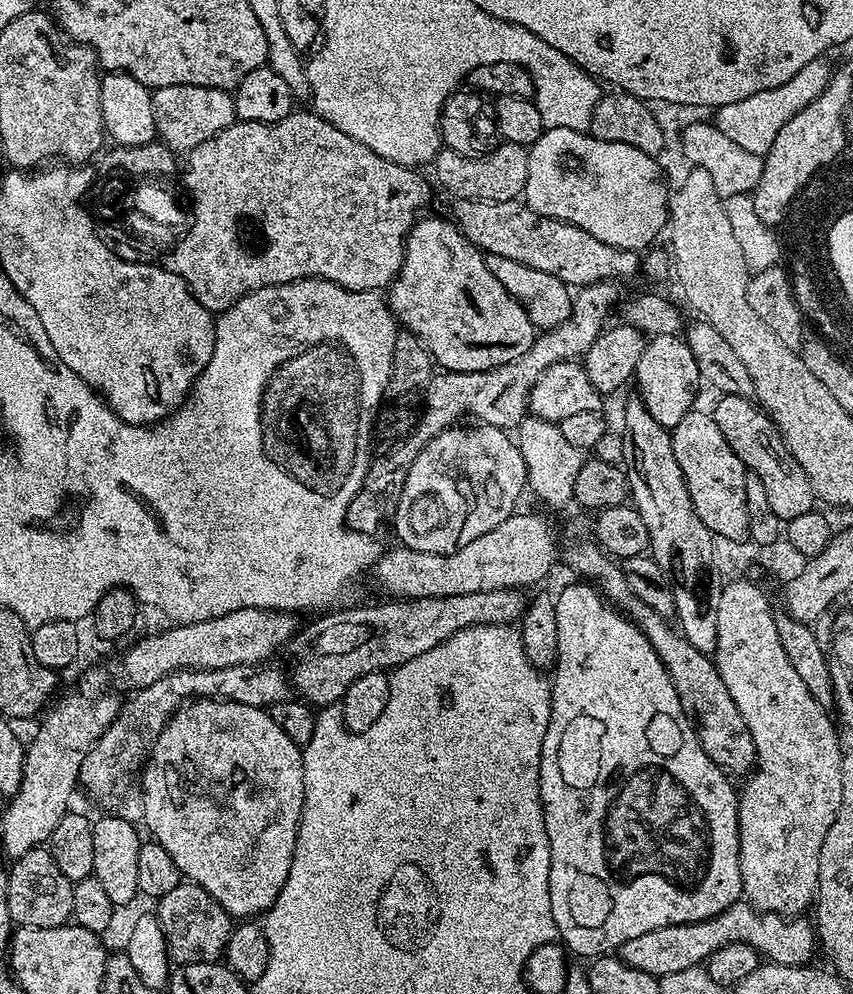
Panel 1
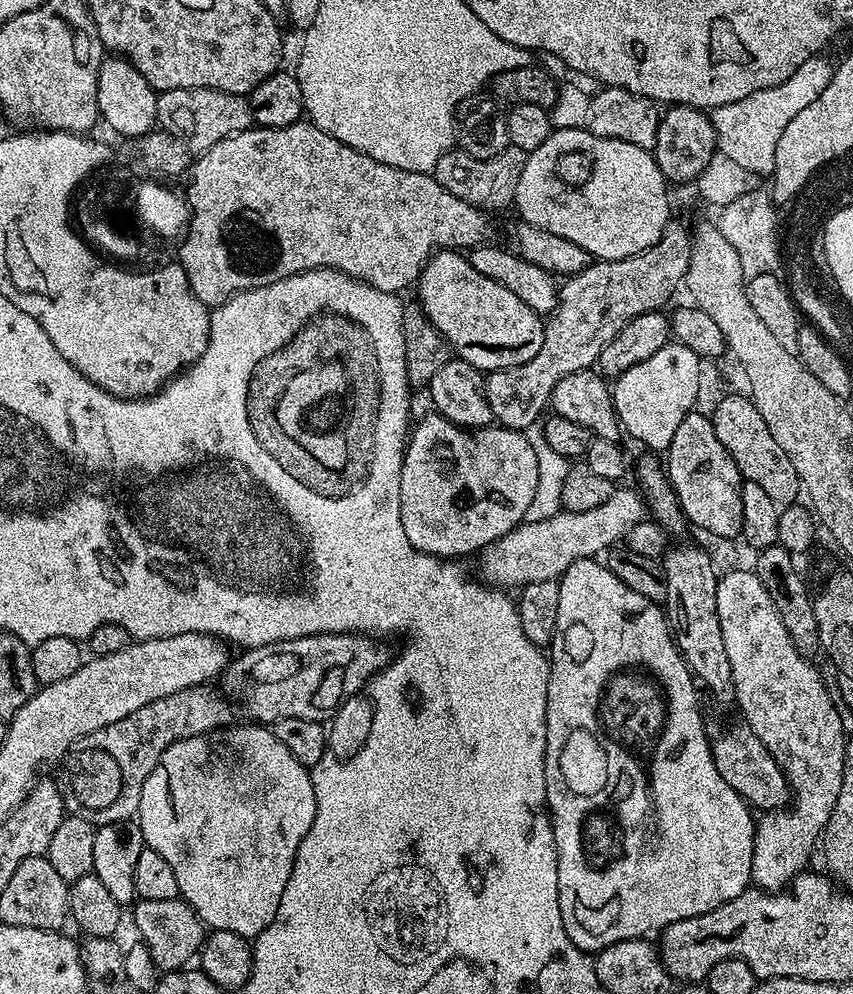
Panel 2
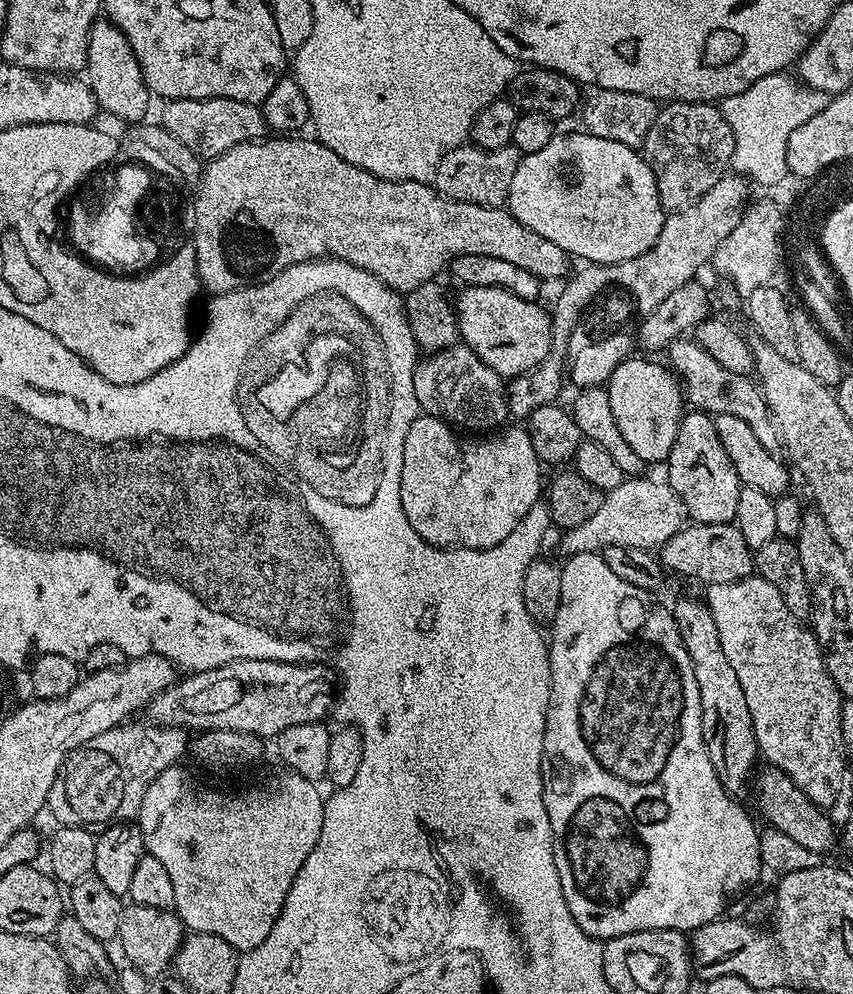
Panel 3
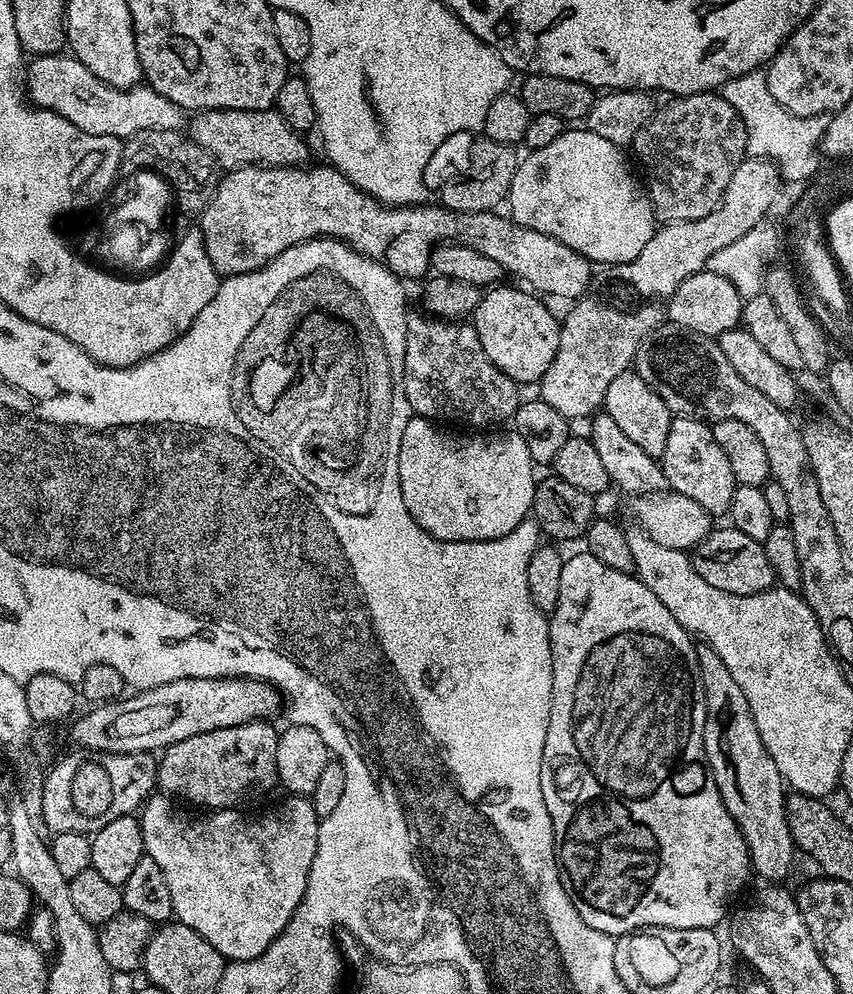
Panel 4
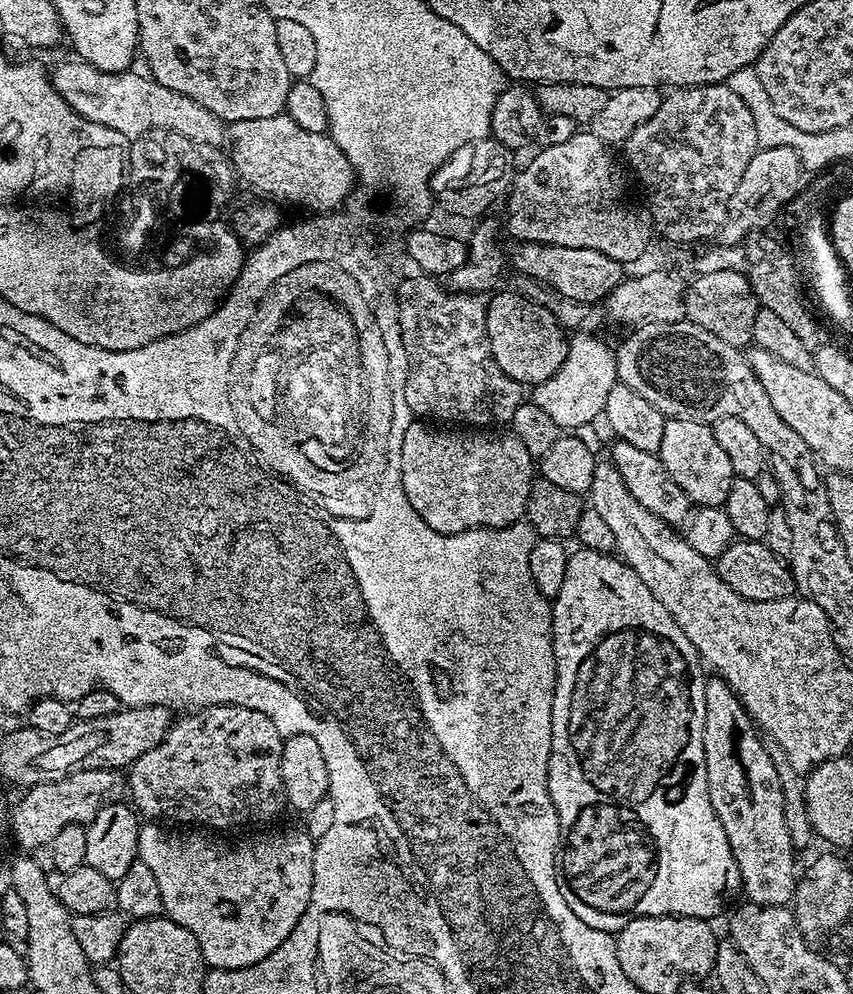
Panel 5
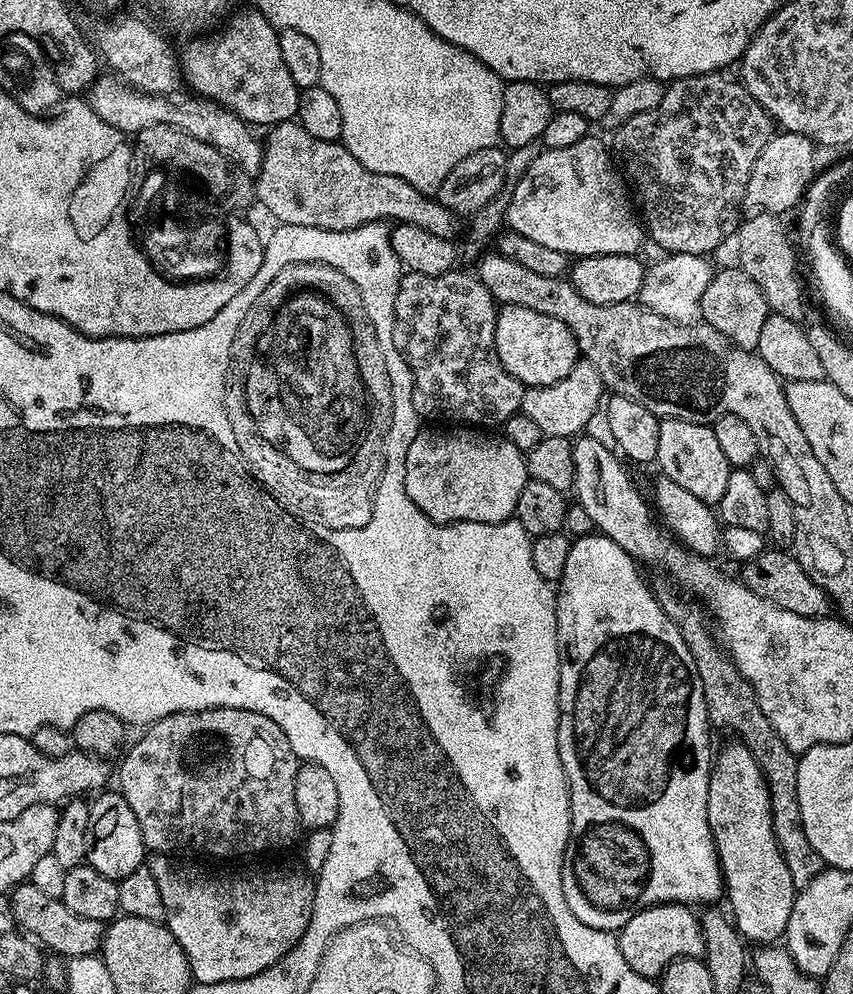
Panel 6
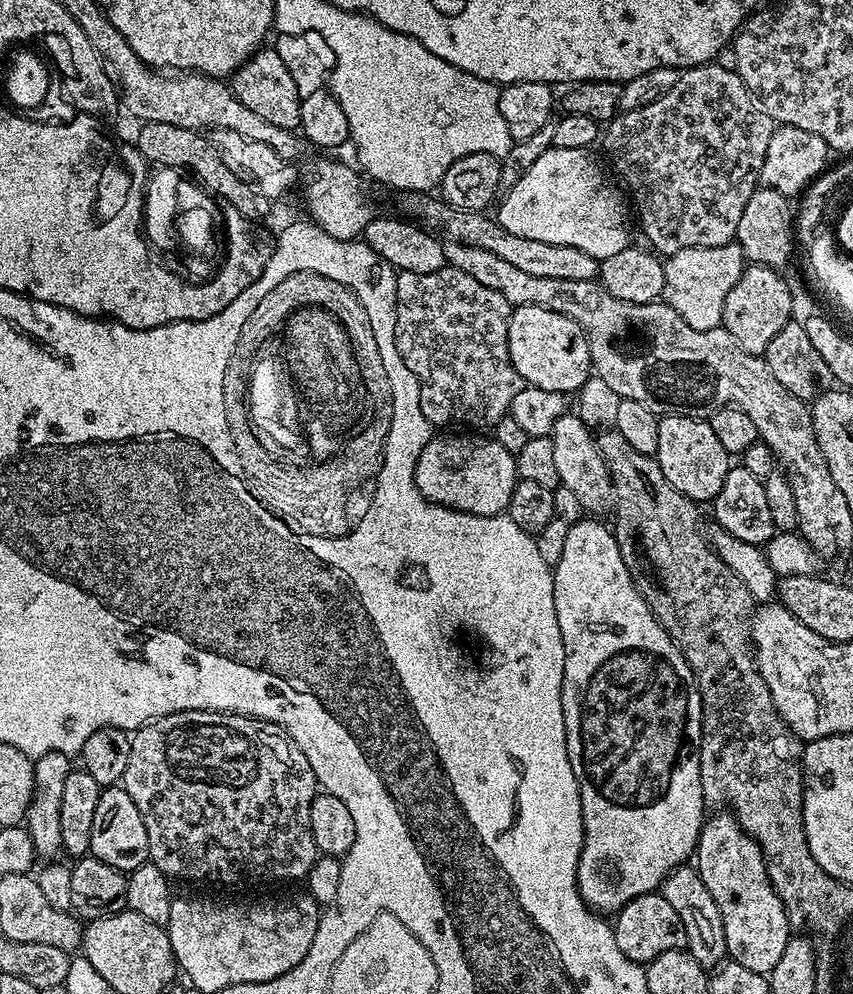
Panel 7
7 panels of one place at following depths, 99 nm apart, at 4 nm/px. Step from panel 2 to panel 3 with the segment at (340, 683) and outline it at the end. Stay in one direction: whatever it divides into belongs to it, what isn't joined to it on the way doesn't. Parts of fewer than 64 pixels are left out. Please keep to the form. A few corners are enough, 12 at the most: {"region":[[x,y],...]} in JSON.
{"region":[[235,660],[148,703],[166,728],[275,738],[323,721],[320,662]]}

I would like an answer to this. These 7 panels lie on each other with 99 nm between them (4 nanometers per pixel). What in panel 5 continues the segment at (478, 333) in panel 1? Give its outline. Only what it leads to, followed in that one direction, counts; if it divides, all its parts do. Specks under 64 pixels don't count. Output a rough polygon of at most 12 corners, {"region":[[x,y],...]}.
{"region":[[515,291],[484,313],[498,366],[522,386],[554,375],[569,337]]}

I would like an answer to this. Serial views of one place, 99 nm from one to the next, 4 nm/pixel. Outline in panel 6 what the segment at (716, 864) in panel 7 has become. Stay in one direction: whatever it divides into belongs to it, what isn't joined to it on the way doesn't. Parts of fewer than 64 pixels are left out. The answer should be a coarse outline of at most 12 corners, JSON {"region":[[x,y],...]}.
{"region":[[733,742],[706,814],[730,919],[768,946],[798,886],[774,838],[768,783]]}

